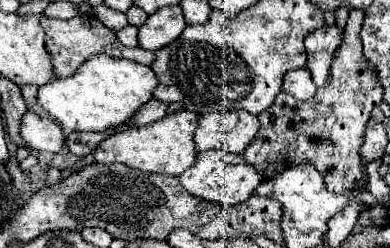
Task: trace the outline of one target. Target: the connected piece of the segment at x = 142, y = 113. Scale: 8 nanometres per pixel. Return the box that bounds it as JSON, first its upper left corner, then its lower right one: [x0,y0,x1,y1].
[130,98,168,126]

